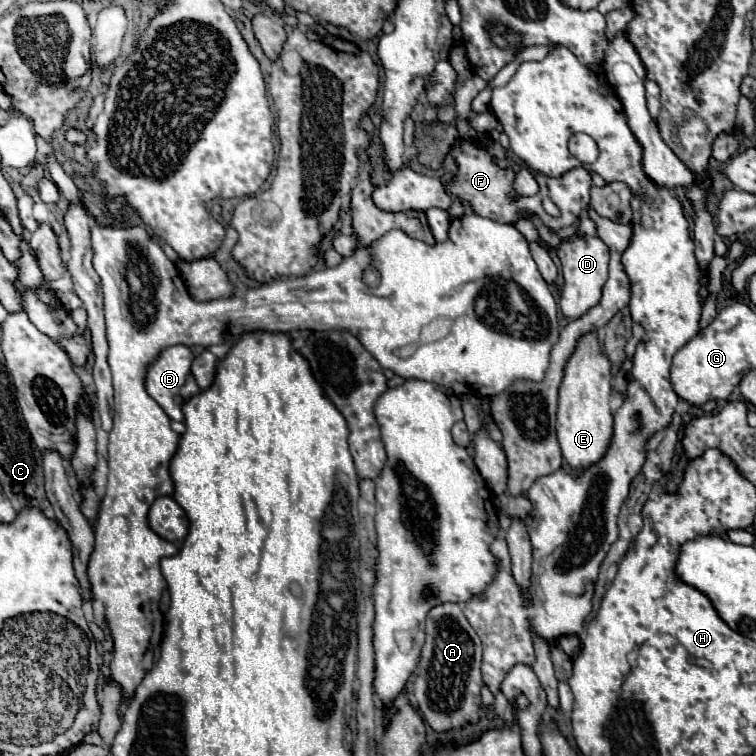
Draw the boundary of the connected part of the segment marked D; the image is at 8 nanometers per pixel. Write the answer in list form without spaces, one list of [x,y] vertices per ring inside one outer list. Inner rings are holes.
[[[572,233],[560,241],[560,247],[554,249],[554,253],[562,263],[562,277],[564,277],[564,287],[560,293],[560,309],[570,319],[580,317],[600,301],[602,285],[608,279],[610,249],[606,249],[606,243],[596,235],[590,237]]]

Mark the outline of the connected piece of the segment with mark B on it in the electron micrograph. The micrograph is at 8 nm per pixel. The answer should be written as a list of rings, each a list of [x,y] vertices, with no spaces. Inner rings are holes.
[[[174,345],[164,349],[146,373],[146,391],[174,421],[184,421],[182,403],[200,391],[190,371],[192,359],[186,345]]]

